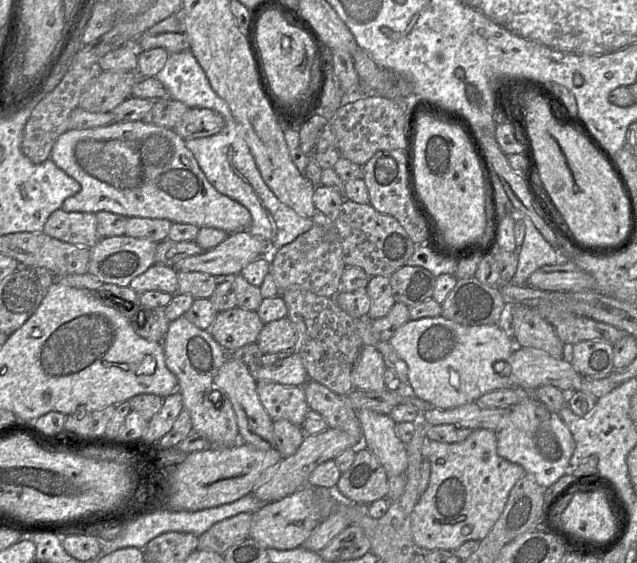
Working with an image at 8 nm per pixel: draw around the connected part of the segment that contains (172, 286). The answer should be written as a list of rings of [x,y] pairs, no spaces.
[[[155,264],[134,278],[129,287],[137,293],[159,291],[175,295],[178,292],[178,272],[175,268]]]

